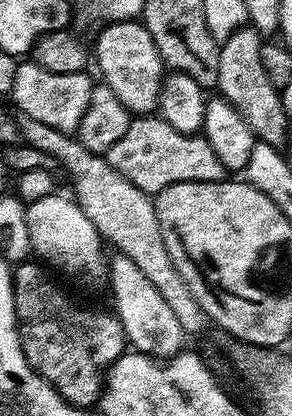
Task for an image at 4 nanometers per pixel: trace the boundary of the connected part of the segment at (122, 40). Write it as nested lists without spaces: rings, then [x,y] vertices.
[[[113,21],[98,36],[93,45],[94,58],[102,70],[103,83],[111,87],[118,100],[133,115],[153,113],[160,101],[161,82],[166,74],[166,65],[158,52],[150,32],[141,21]]]

